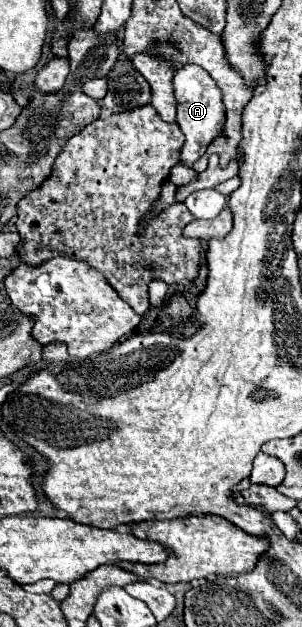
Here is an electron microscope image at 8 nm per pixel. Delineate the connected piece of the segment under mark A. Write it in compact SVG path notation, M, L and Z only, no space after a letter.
M185 65L175 73L175 77L173 77L173 95L175 95L175 101L177 101L175 121L177 121L179 129L183 131L183 135L185 135L185 143L183 143L183 149L181 149L179 163L189 167L205 153L211 139L221 133L223 123L225 123L225 107L223 107L221 91L219 91L217 83L199 65Z

